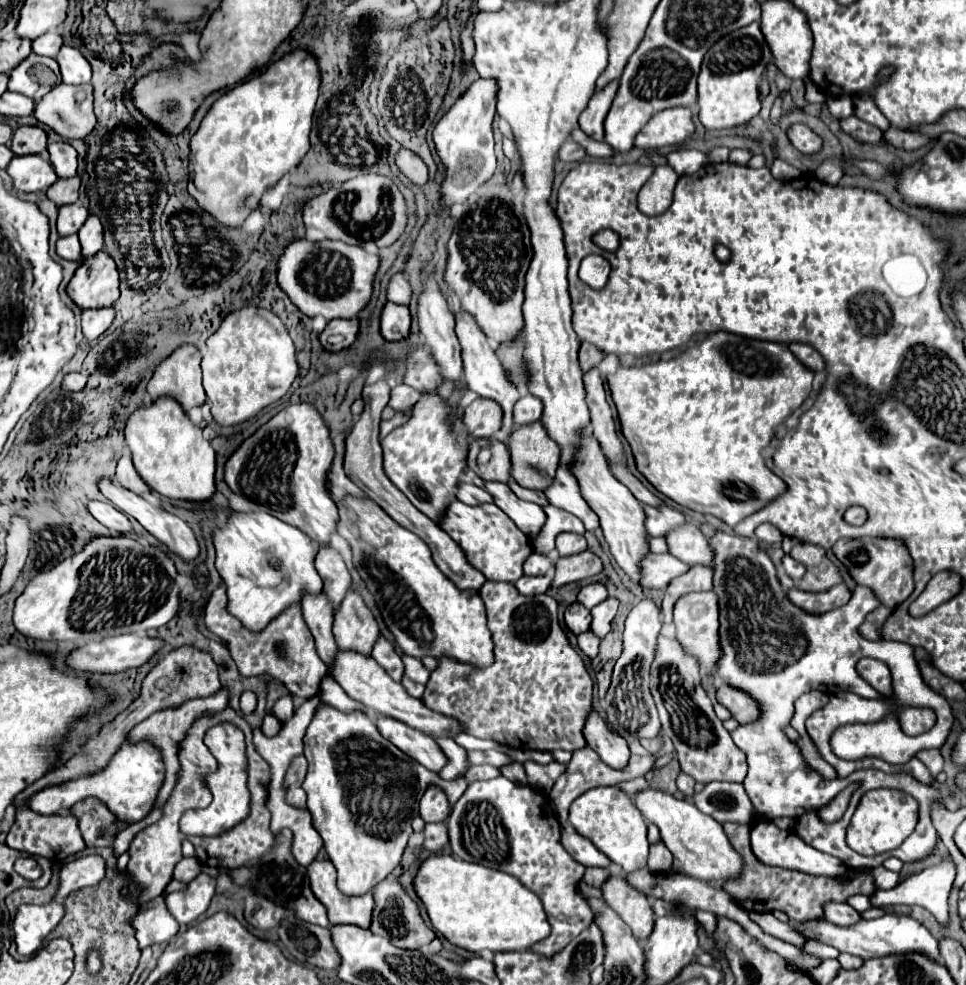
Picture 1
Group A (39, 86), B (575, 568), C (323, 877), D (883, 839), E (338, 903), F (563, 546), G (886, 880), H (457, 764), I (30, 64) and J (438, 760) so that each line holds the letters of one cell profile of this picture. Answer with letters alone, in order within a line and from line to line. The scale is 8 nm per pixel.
A I
B
C E
D
F
G
H
J

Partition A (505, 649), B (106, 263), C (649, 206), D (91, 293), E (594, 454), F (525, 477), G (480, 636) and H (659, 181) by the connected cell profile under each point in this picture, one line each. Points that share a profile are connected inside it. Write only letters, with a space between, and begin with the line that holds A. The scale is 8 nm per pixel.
A
B D
C H
E
F
G

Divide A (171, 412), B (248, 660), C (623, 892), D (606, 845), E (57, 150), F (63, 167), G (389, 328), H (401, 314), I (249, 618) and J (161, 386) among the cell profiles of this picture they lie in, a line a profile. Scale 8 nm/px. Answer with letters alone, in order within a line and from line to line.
A
B
C
D
E F
G H
I
J

